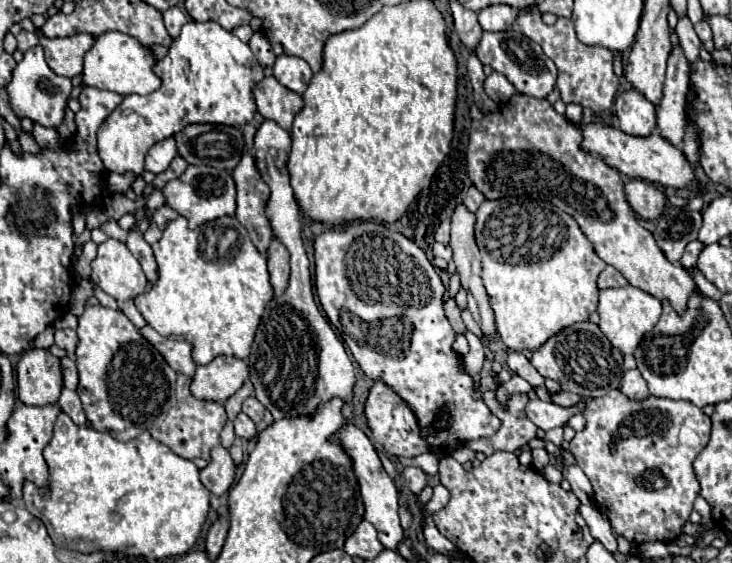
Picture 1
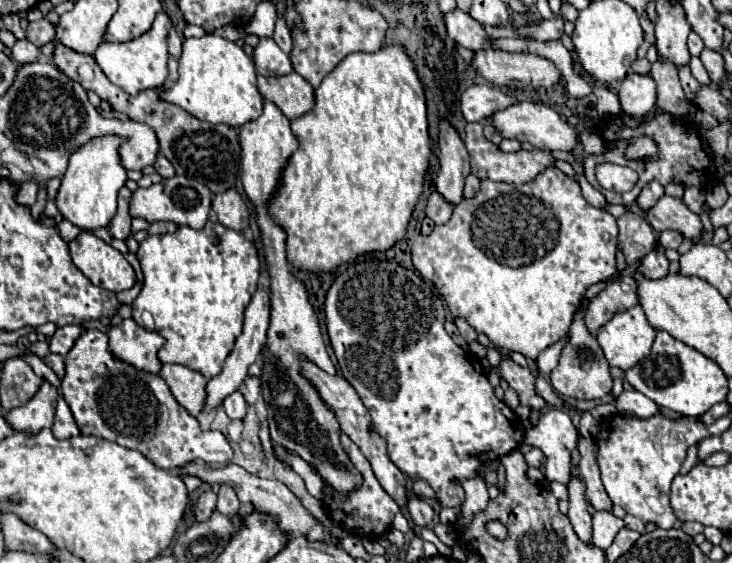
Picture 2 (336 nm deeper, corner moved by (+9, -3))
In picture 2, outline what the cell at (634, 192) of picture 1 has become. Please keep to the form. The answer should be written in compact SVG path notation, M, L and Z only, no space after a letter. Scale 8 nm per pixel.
M663 196L657 200L653 208L645 212L647 222L657 230L663 232L667 228L675 228L683 232L685 238L699 238L701 236L701 220L697 214L693 214L681 198L675 196Z

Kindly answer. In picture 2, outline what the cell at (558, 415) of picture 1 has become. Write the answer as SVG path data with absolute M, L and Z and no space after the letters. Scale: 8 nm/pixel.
M551 408L541 414L537 426L525 430L523 444L543 450L547 464L547 480L569 484L571 480L571 452L577 446L577 432L573 428L571 416L563 408Z

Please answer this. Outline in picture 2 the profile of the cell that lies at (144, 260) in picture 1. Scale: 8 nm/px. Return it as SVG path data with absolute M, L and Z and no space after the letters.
M123 186L119 190L119 208L117 214L113 216L113 220L109 222L107 230L113 238L119 240L127 240L131 236L131 214L129 214L129 200L131 200L131 192Z

